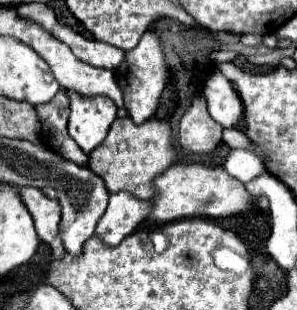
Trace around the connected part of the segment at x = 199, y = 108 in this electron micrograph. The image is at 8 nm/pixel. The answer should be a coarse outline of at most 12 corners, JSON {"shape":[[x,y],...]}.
{"shape":[[203,95],[179,123],[179,143],[191,153],[211,153],[221,131]]}

